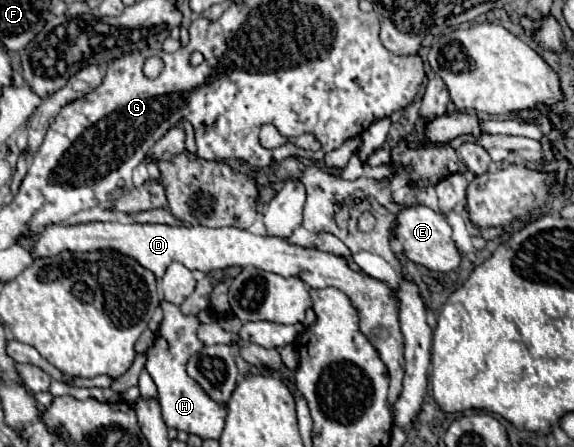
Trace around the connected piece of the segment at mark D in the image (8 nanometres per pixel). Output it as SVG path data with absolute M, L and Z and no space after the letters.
M81 223L81 225L47 225L41 233L35 235L21 235L17 239L17 245L29 245L31 255L35 259L39 257L51 257L63 251L73 253L89 253L89 251L101 251L111 249L119 251L131 259L135 259L141 267L149 269L157 281L161 281L165 269L177 261L185 265L191 271L211 271L211 269L227 269L227 267L257 267L261 271L271 271L281 277L299 277L309 287L337 287L339 291L347 293L347 297L353 301L353 305L359 309L359 325L365 333L365 337L379 349L379 355L383 363L389 369L391 385L389 385L389 409L391 415L395 413L393 405L399 399L399 393L403 389L403 335L397 321L397 299L391 289L387 289L385 283L367 277L363 273L351 271L345 263L345 259L335 257L325 251L313 251L303 249L285 243L279 237L261 237L253 235L249 231L237 229L237 227L185 227L185 225L121 225L121 223Z

